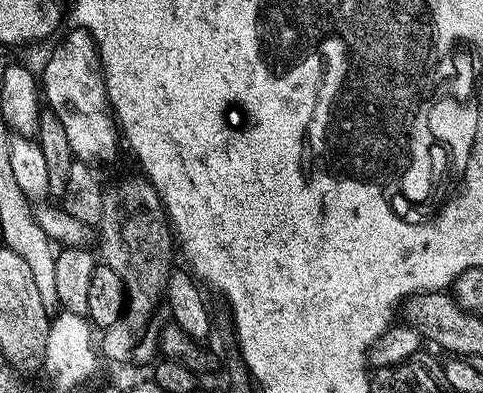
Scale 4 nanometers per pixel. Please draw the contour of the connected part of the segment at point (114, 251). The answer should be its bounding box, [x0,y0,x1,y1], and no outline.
[97,176,173,365]

